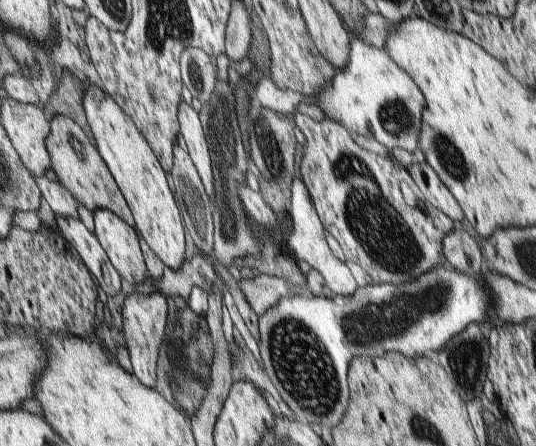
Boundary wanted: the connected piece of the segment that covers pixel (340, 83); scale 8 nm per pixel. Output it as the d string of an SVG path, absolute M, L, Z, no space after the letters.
M353 37L351 62L346 69L335 72L331 81L327 81L316 95L316 100L326 119L365 137L369 136L369 127L369 138L375 138L390 153L395 147L410 153L419 147L420 121L426 99L410 75L392 61L391 55L384 48L378 49Z

